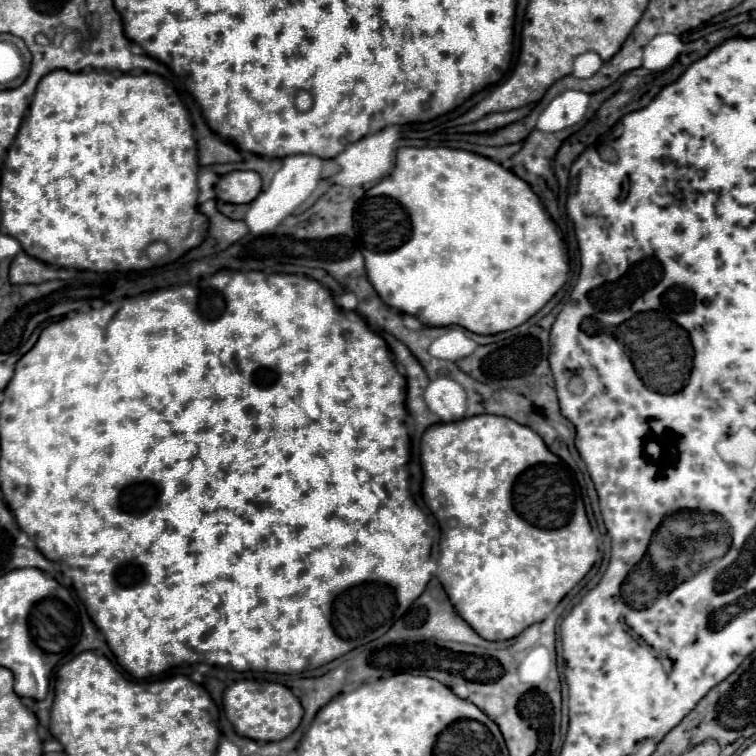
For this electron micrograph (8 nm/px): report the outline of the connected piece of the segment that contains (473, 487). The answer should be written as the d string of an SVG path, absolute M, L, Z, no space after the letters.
M473 415L465 417L461 421L453 423L435 423L429 427L421 437L421 467L423 467L423 499L425 505L435 513L441 529L439 549L439 565L437 565L437 579L441 581L449 601L453 603L459 617L483 639L487 641L507 641L517 637L521 631L525 631L533 623L545 621L553 609L559 605L559 601L589 573L597 559L597 539L593 535L593 529L589 525L585 505L581 499L579 485L571 485L571 471L569 467L547 449L545 441L539 433L533 429L515 423L507 417L497 415Z

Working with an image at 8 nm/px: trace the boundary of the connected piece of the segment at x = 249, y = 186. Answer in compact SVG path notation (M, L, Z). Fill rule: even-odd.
M231 171L215 185L215 197L225 203L251 203L261 193L261 177L255 171Z

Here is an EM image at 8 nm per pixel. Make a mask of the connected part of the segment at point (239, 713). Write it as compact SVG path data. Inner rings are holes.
M243 679L227 687L223 695L223 711L233 723L237 735L253 741L281 741L289 737L301 723L303 707L299 699L279 683Z

